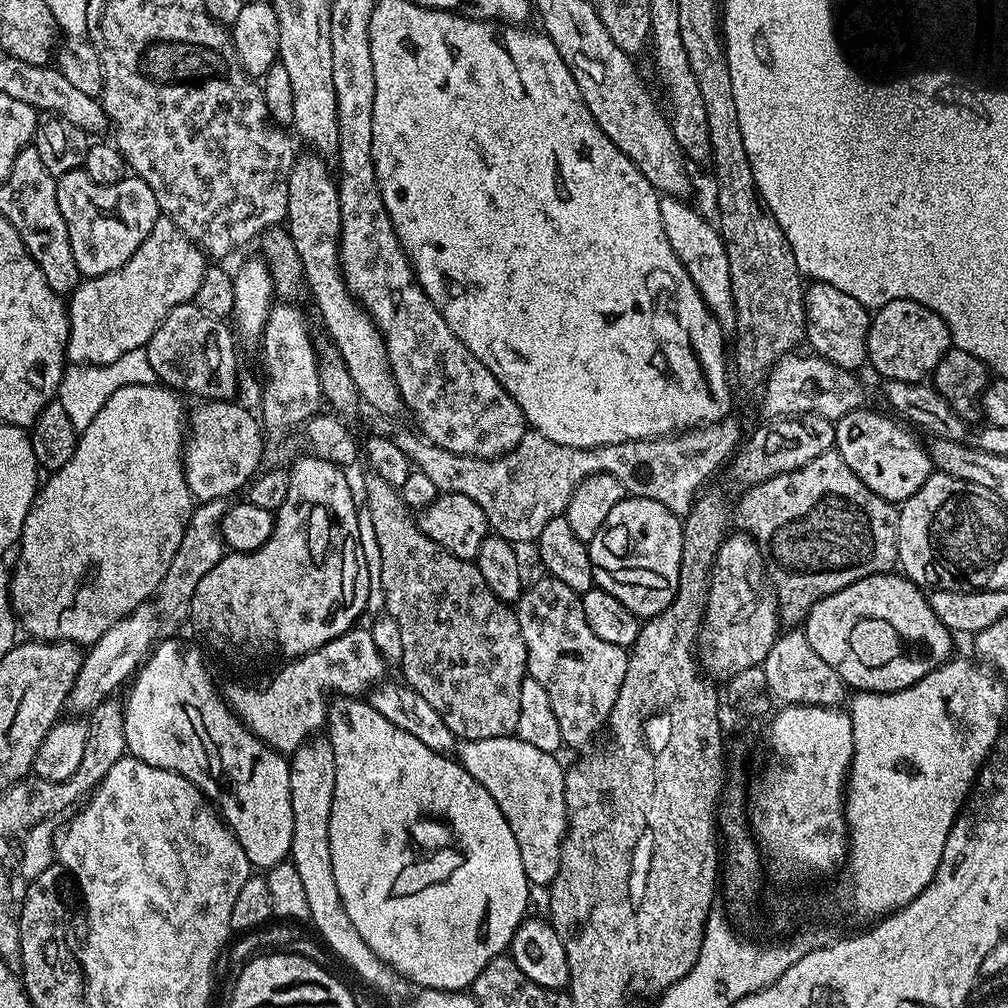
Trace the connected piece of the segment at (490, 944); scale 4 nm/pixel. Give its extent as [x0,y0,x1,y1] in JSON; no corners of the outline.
[326,696,530,992]

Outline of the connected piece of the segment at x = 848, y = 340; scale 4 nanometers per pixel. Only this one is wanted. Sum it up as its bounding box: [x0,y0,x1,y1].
[804,282,869,372]

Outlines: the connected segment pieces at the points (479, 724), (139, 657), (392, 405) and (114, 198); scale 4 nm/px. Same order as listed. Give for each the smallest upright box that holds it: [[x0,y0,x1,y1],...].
[[364,474,528,740],[67,602,160,714],[286,151,402,416],[56,170,162,278]]

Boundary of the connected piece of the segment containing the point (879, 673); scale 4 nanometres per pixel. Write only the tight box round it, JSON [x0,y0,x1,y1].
[802,570,953,692]

